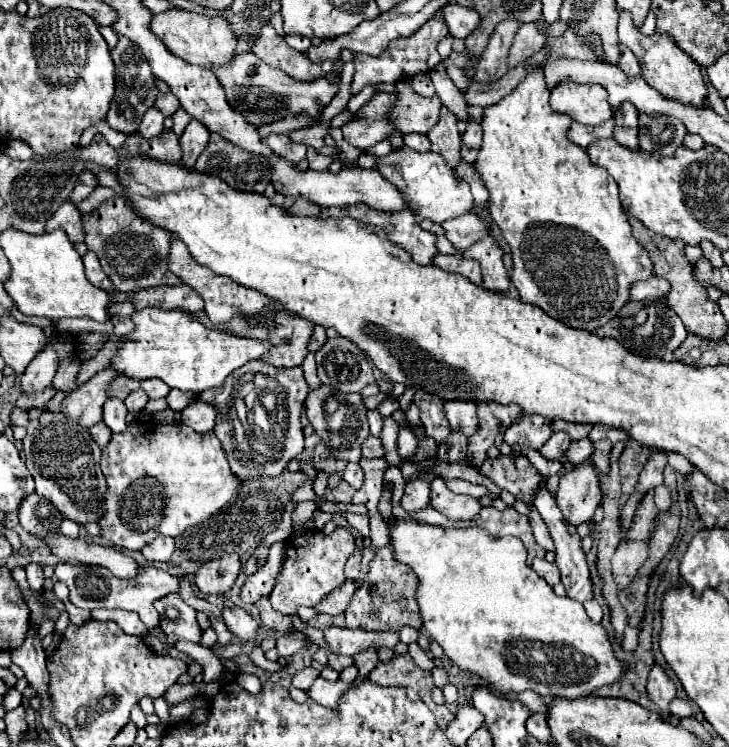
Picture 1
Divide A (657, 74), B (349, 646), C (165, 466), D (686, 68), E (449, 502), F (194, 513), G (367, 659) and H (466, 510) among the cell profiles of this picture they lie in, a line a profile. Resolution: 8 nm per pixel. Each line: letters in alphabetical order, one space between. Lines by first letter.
A D
B
C F
E H
G

